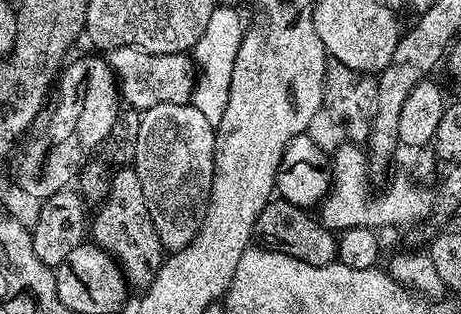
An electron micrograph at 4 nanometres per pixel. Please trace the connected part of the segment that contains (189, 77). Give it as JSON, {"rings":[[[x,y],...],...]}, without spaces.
{"rings":[[[114,48],[107,53],[108,65],[116,76],[123,103],[132,110],[153,108],[159,104],[187,104],[198,77],[193,61],[184,54],[150,54],[137,48]]]}

